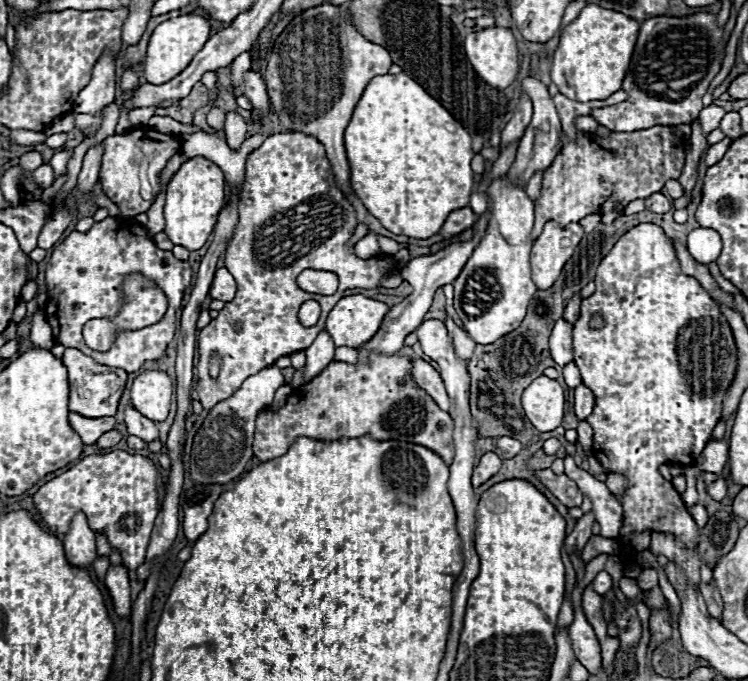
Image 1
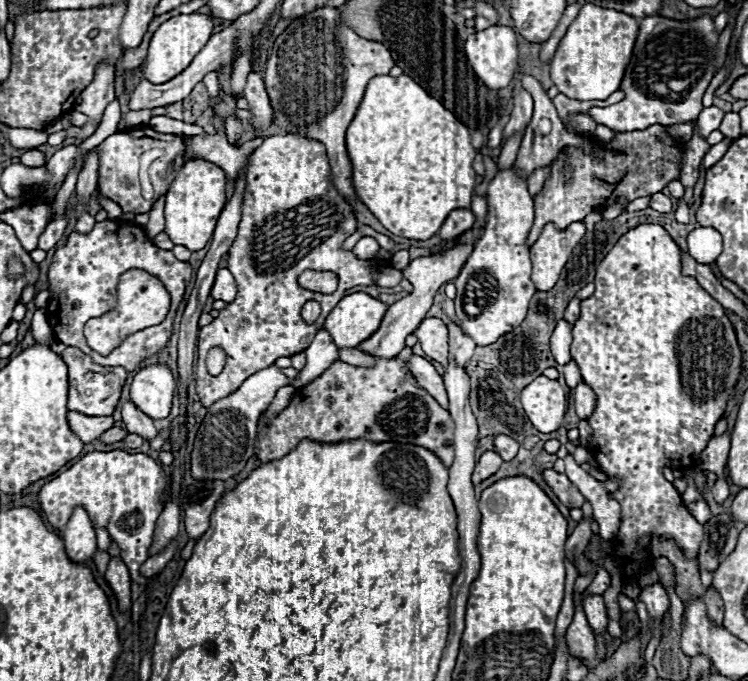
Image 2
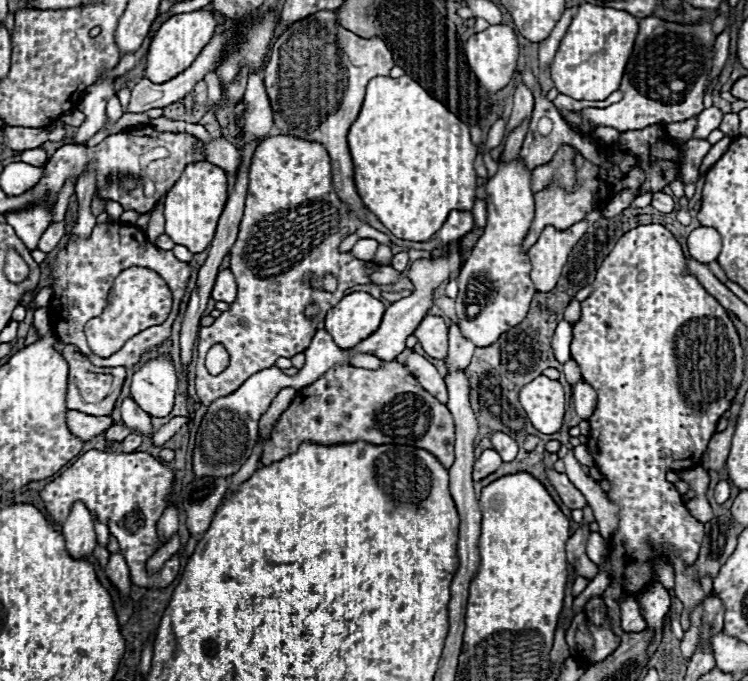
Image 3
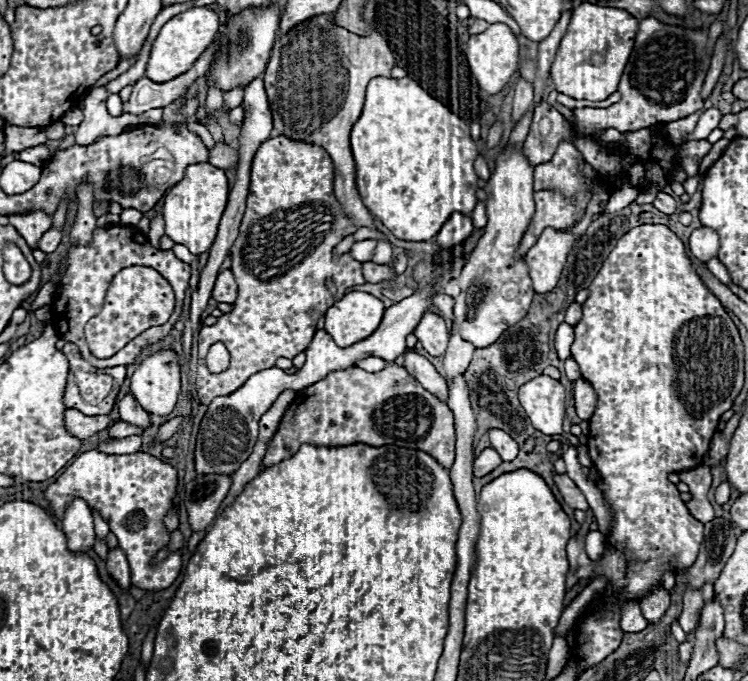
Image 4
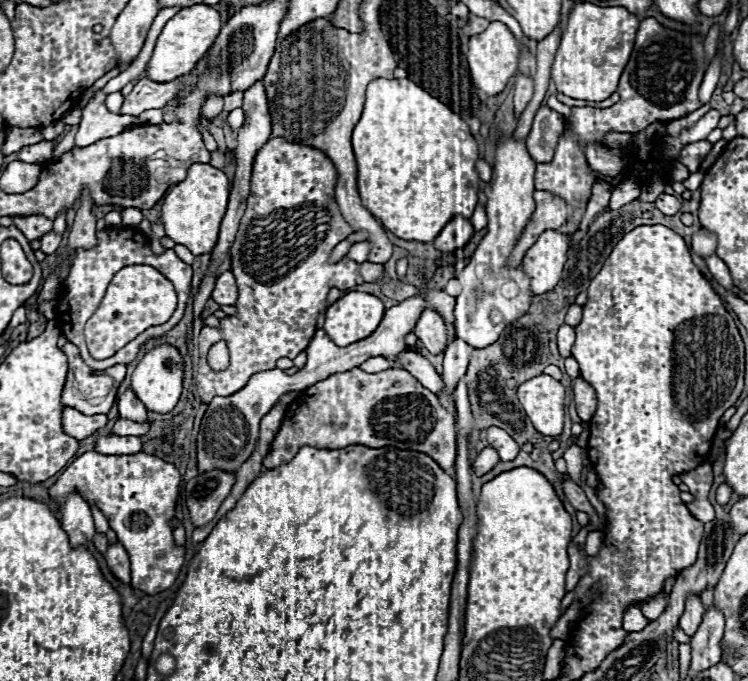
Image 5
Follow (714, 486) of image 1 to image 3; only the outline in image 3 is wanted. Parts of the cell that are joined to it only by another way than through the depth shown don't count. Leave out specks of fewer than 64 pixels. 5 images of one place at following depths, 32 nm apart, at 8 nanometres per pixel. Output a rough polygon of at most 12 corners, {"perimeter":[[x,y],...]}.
{"perimeter":[[720,480],[714,488],[714,498],[724,504],[730,496],[730,484]]}

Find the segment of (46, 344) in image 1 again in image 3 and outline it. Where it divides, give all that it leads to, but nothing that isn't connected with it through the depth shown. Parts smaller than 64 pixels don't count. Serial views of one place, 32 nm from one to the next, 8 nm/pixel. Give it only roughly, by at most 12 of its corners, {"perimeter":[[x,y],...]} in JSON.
{"perimeter":[[48,310],[34,312],[34,328],[38,338],[50,332]]}

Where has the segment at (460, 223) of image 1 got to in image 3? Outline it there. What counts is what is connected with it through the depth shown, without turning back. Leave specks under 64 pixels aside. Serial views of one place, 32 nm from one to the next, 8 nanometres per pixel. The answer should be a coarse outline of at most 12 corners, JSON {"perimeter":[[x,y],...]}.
{"perimeter":[[452,210],[436,236],[458,242],[474,228],[472,212]]}

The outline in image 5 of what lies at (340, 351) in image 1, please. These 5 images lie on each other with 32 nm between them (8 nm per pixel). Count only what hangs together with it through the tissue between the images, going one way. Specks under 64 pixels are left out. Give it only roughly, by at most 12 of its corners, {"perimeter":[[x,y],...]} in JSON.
{"perimeter":[[382,356],[364,360],[360,364],[364,372],[382,372],[392,368],[392,362]]}

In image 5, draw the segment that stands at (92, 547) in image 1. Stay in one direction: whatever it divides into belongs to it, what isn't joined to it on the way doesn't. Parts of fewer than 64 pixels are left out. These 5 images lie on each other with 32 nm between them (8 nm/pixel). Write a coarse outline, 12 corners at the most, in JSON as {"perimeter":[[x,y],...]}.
{"perimeter":[[70,494],[62,528],[70,546],[90,546],[94,520],[88,502]]}

